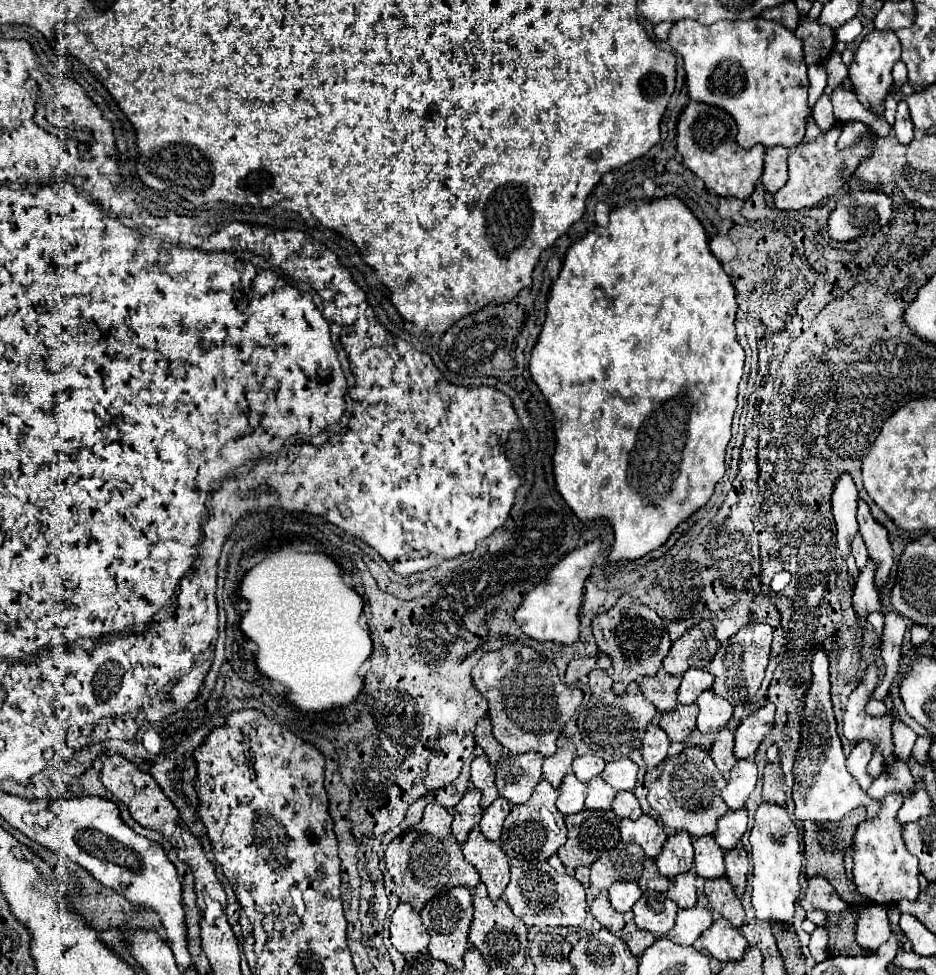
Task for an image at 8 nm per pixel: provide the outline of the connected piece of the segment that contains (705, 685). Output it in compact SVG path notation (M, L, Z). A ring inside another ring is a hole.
M688 669L682 675L682 685L678 689L678 701L682 705L690 705L696 703L696 697L708 689L712 689L714 677L704 671L704 669Z

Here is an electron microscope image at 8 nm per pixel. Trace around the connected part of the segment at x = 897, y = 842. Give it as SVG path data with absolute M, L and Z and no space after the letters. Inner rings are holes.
M890 793L884 797L882 807L876 817L866 817L856 827L854 839L852 839L852 851L854 851L854 883L862 895L866 895L872 903L880 905L894 905L900 899L918 897L920 885L918 885L918 859L906 849L904 837L902 837L902 825L896 819L896 811L900 809L904 797L898 793Z

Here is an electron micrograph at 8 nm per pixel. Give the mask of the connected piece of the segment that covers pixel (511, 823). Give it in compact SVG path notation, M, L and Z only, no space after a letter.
M540 781L526 805L512 807L510 815L504 821L504 831L500 837L500 847L504 847L510 861L550 859L550 855L554 855L566 843L564 815L556 809L556 799L558 791L554 791L548 781Z

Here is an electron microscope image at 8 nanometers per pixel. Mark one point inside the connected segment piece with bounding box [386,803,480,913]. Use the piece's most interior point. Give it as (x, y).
(425, 860)

